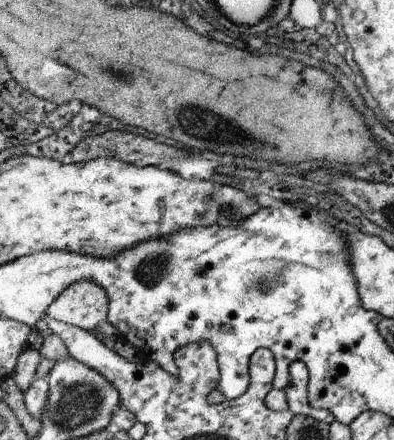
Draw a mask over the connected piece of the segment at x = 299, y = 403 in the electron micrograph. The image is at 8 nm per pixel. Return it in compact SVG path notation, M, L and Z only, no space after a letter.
M299 364L293 366L293 374L289 376L289 384L287 384L287 388L283 392L285 392L285 400L287 400L285 408L293 416L313 418L315 422L321 422L321 424L335 422L335 416L329 410L311 408L311 404L307 400L307 374L303 372L303 368Z

